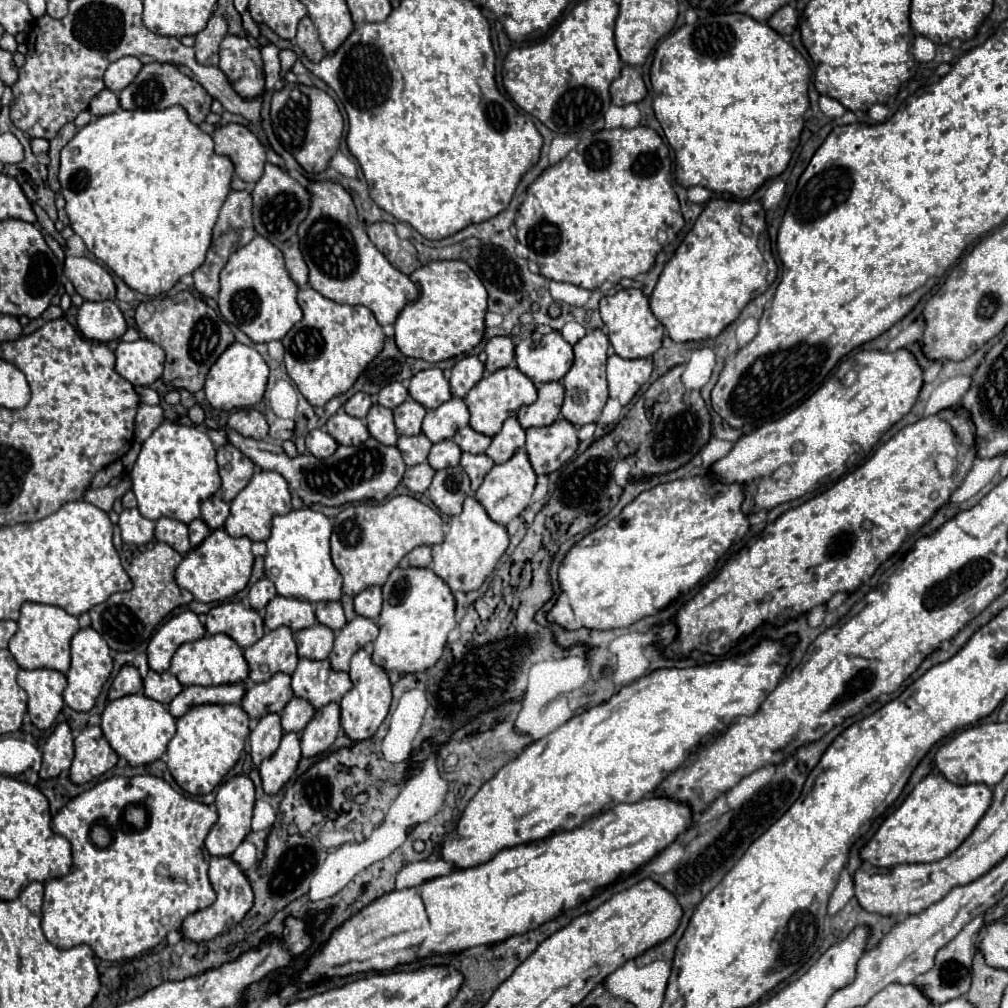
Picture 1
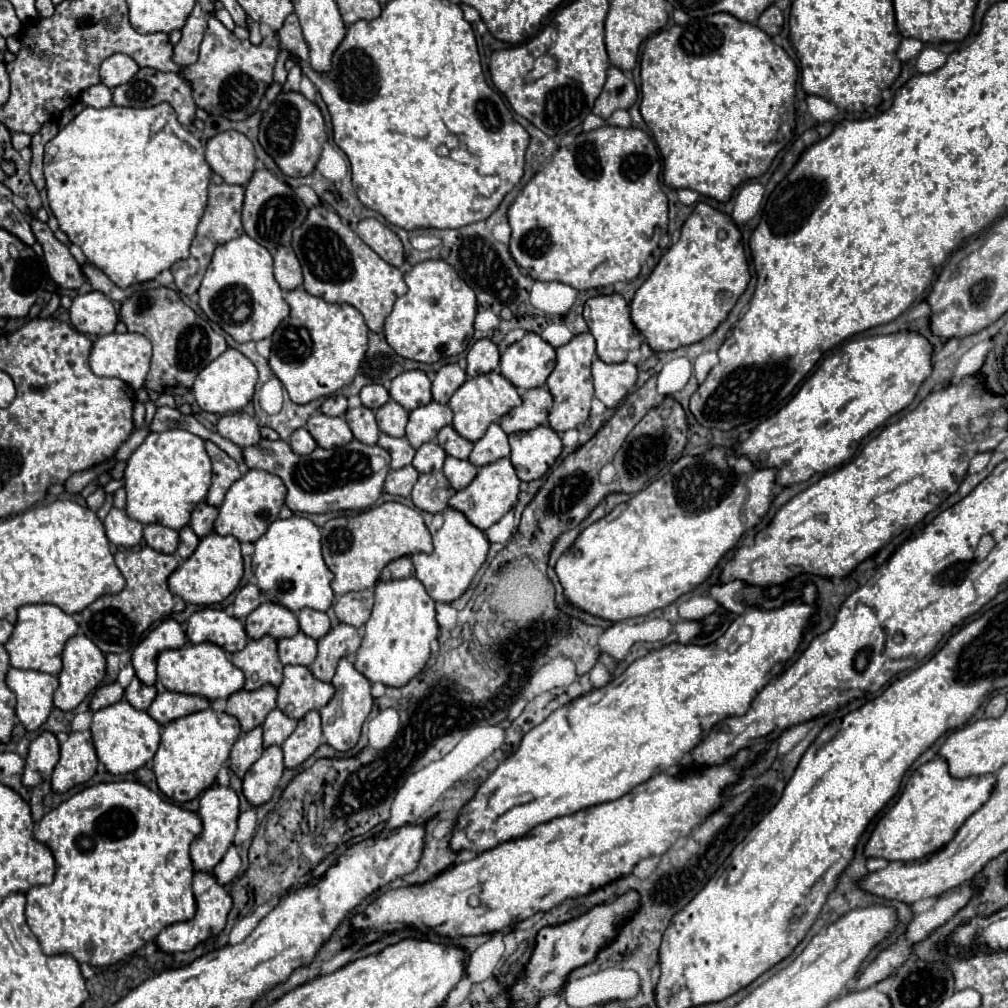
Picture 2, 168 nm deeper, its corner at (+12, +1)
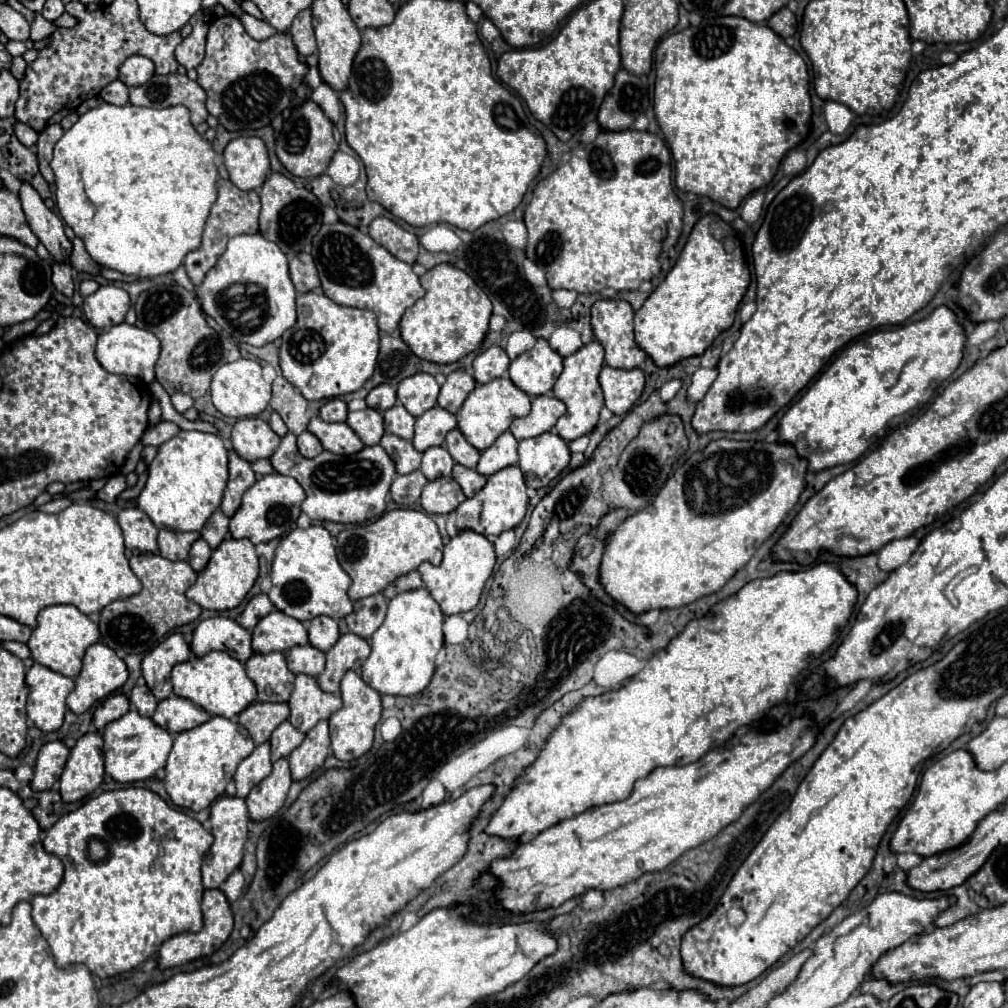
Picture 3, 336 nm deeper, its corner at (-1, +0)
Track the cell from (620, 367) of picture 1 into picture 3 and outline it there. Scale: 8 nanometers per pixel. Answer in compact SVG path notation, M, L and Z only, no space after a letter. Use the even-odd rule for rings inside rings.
M605 365L599 383L605 393L605 407L615 415L625 415L643 393L645 375L639 367L625 371Z

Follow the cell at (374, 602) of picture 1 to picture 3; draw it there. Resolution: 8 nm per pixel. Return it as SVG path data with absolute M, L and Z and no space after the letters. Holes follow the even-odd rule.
M377 593L377 595L355 601L355 609L353 609L353 613L349 613L345 617L345 621L347 621L347 627L351 633L367 639L383 623L385 611L387 611L387 601L381 593Z

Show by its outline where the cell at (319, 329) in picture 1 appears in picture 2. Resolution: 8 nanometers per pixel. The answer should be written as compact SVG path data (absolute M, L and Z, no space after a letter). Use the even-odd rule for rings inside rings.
M304 288L284 292L290 306L288 318L272 334L268 364L296 404L326 398L350 384L368 350L368 326L362 314L350 304L328 304Z

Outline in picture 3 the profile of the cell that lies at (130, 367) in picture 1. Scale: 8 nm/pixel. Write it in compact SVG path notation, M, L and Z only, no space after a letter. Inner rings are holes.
M127 323L113 325L113 327L105 329L99 335L97 349L95 349L97 361L103 365L105 371L117 373L117 375L139 377L145 383L153 383L155 381L155 363L159 359L159 351L161 351L161 343L151 331L145 331L145 329L139 329L139 327L131 327Z

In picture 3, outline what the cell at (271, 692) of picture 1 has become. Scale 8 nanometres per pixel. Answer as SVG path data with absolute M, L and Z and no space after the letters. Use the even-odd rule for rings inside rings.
M251 703L247 709L239 713L239 723L249 731L255 745L265 743L273 729L289 717L287 703Z

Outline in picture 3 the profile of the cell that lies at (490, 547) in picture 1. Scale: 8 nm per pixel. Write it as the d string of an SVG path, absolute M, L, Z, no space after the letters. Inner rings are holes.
M459 529L457 535L445 545L443 551L443 563L441 565L431 565L431 563L421 563L419 573L433 595L433 599L441 605L441 611L445 615L455 615L463 611L471 611L481 597L481 591L491 577L495 567L495 547L493 543L471 529Z

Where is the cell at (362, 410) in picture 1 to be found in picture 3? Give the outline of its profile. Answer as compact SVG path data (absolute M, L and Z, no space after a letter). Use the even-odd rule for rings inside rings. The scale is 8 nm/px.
M331 399L319 411L323 421L347 421L347 403L341 399Z

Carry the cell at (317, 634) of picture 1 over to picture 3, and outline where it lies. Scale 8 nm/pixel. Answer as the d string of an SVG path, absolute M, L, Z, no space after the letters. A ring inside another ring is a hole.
M295 645L291 647L287 653L287 665L289 669L297 675L297 673L305 673L311 677L317 677L323 671L325 665L325 653L319 651L313 645Z

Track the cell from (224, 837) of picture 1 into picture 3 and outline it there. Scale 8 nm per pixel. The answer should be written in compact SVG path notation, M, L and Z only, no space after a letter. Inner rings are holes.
M219 797L211 805L211 817L209 819L213 825L211 833L213 833L215 841L203 859L203 885L205 885L205 889L217 889L231 875L231 871L241 865L243 847L245 847L247 833L249 833L249 829L247 829L249 813L247 813L245 799L241 799L241 797Z

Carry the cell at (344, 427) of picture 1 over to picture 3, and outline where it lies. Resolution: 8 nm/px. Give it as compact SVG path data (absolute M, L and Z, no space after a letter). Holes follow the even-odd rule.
M313 417L307 427L327 451L337 455L353 455L365 445L347 423L327 423L321 417Z

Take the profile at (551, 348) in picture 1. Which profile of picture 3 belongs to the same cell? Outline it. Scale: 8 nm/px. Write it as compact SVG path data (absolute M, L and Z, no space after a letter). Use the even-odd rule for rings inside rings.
M537 339L531 351L525 351L509 365L511 381L527 395L545 395L553 389L563 371L563 357L549 347L547 339Z

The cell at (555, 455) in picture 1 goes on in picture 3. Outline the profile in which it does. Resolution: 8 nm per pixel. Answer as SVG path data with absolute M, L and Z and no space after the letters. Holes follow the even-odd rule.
M543 433L519 443L519 467L533 489L547 487L567 465L569 447L557 433Z

